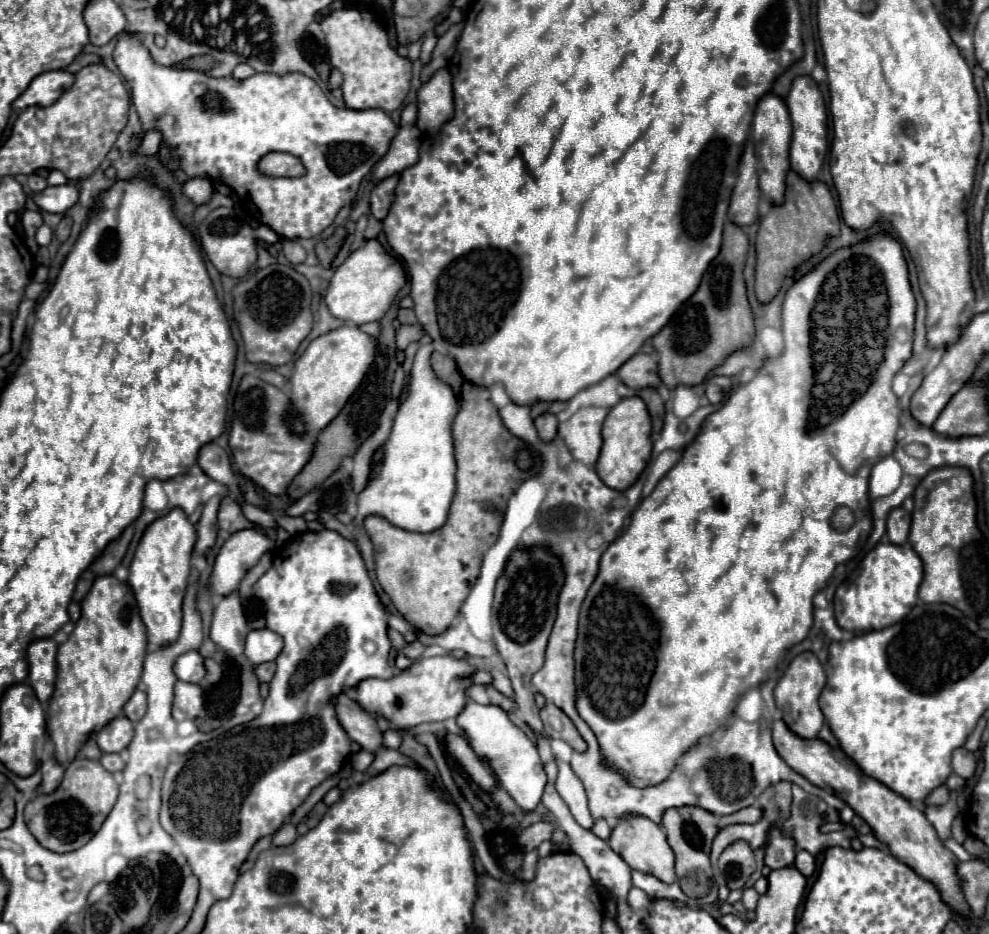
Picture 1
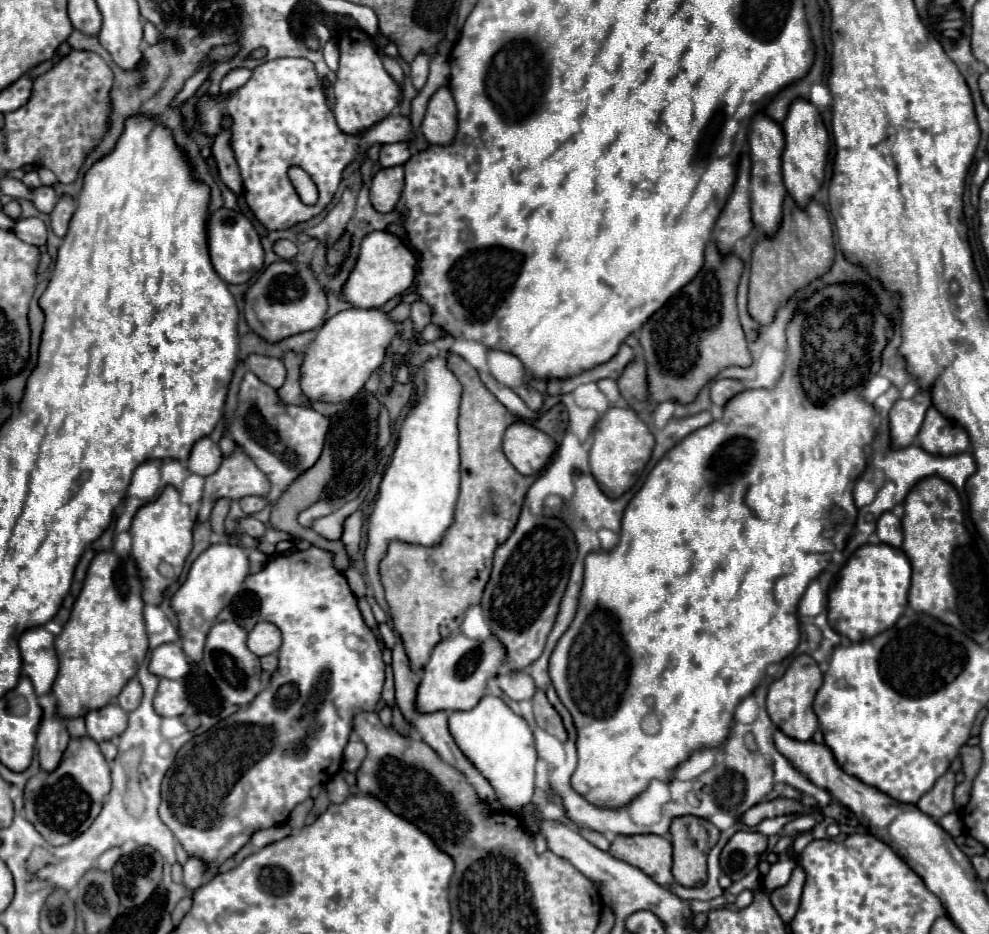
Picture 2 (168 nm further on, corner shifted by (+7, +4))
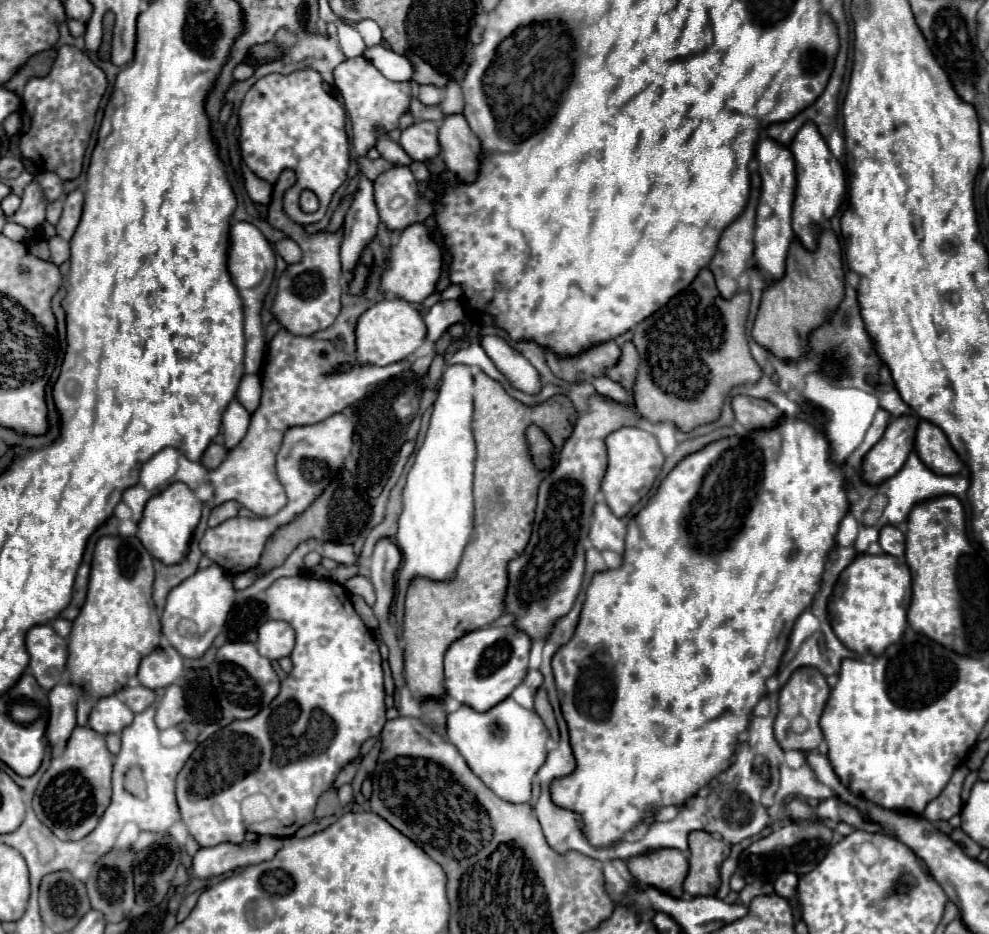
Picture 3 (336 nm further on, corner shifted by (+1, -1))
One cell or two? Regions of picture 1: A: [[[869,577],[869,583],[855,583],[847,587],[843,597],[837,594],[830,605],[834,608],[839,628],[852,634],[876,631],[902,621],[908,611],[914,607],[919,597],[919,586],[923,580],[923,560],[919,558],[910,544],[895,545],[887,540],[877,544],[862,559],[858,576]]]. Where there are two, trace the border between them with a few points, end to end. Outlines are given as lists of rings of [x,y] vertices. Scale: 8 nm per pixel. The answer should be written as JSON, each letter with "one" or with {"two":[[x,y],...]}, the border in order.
{"A":"one"}

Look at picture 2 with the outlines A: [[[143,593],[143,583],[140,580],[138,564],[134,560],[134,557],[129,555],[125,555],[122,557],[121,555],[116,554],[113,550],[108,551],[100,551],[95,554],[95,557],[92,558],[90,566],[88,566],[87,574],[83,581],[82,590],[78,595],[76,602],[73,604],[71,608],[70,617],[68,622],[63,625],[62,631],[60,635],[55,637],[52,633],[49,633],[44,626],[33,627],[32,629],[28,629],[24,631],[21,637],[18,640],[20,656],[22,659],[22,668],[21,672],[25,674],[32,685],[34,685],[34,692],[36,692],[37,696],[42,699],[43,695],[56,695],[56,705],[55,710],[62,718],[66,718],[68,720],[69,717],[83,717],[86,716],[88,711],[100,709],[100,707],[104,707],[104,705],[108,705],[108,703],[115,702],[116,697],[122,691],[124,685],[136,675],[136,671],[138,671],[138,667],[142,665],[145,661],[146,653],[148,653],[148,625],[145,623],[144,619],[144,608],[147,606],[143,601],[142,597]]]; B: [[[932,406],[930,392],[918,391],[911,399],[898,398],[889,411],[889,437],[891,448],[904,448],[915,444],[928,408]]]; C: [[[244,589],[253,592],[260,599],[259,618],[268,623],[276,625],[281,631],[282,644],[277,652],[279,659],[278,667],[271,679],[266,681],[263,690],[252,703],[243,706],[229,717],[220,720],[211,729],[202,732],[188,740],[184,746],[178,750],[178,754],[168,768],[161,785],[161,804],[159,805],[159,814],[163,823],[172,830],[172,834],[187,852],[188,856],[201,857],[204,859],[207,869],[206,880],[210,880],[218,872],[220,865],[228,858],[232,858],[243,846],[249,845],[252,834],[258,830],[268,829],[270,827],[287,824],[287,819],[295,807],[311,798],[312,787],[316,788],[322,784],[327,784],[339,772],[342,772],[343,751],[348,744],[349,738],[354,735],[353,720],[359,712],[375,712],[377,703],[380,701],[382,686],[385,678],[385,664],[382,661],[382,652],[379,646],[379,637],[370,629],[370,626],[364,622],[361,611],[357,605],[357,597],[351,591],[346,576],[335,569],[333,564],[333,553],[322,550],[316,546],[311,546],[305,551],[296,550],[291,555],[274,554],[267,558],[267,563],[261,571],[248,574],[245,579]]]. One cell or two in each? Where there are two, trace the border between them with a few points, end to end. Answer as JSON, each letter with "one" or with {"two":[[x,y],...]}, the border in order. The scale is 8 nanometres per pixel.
{"A":{"two":[[55,637],[54,648],[58,667],[49,692],[50,694]]},"B":"one","C":"one"}

